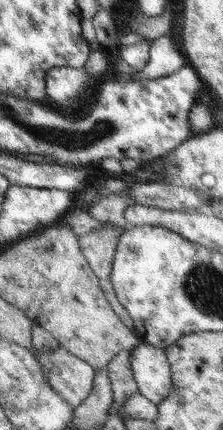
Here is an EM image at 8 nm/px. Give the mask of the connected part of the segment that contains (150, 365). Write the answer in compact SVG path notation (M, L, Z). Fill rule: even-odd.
M140 340L130 353L131 370L139 393L159 406L173 388L171 362L167 352Z

